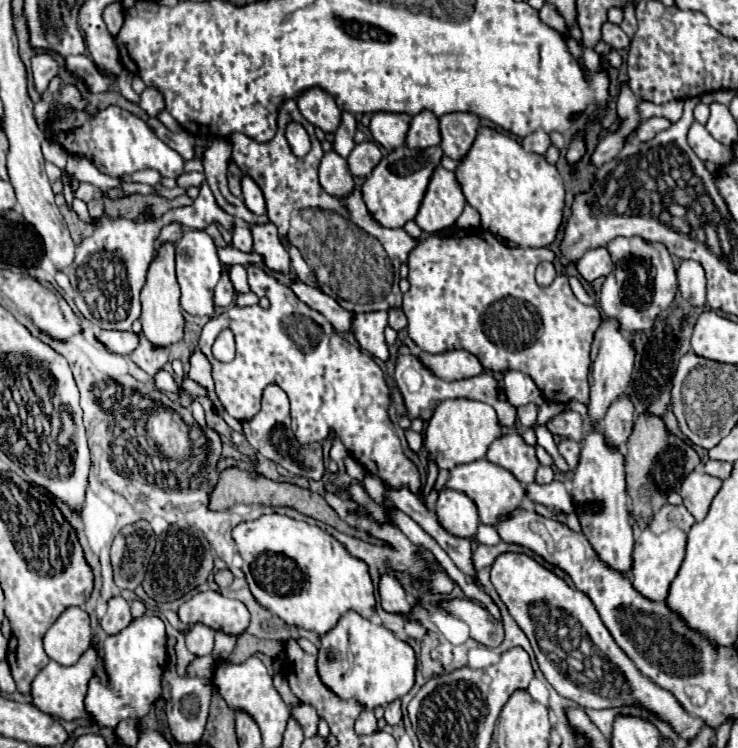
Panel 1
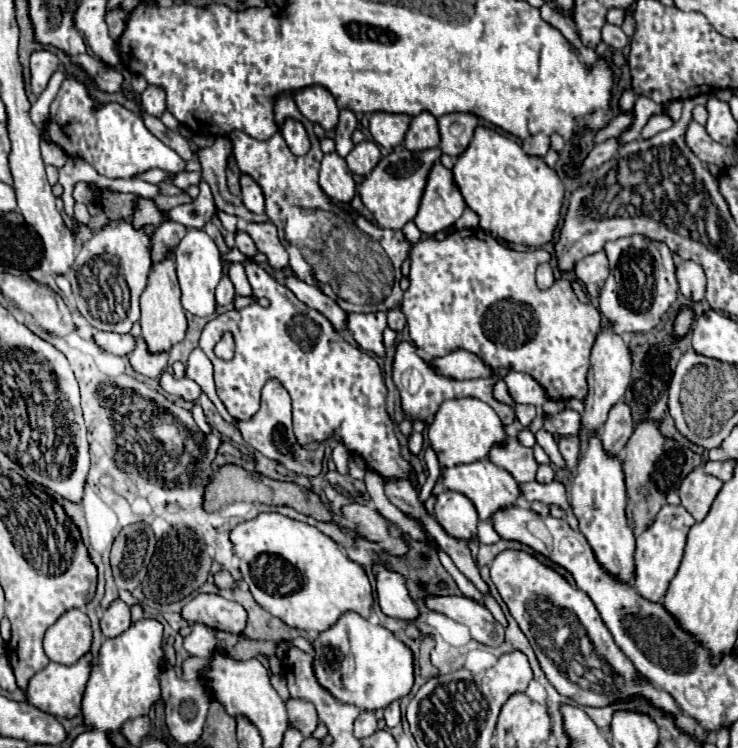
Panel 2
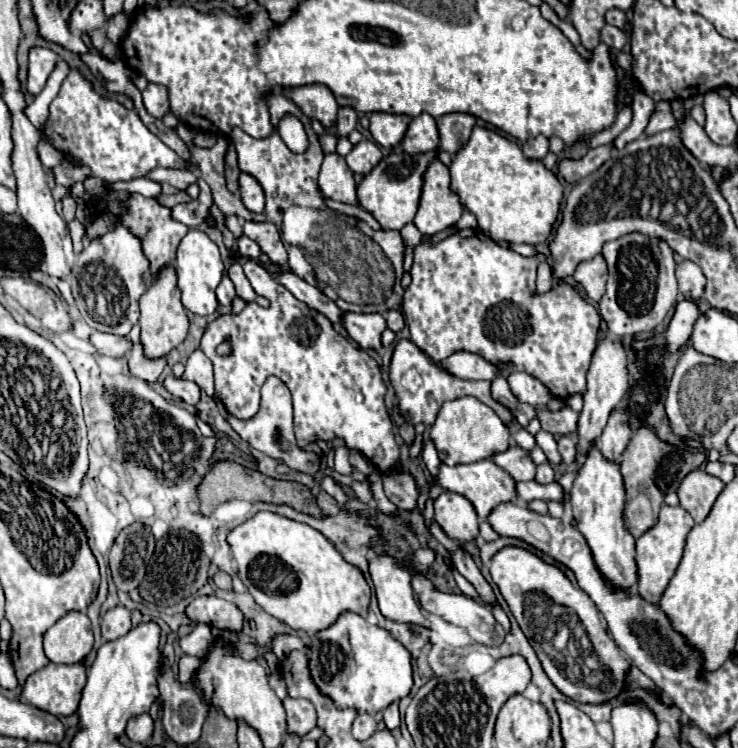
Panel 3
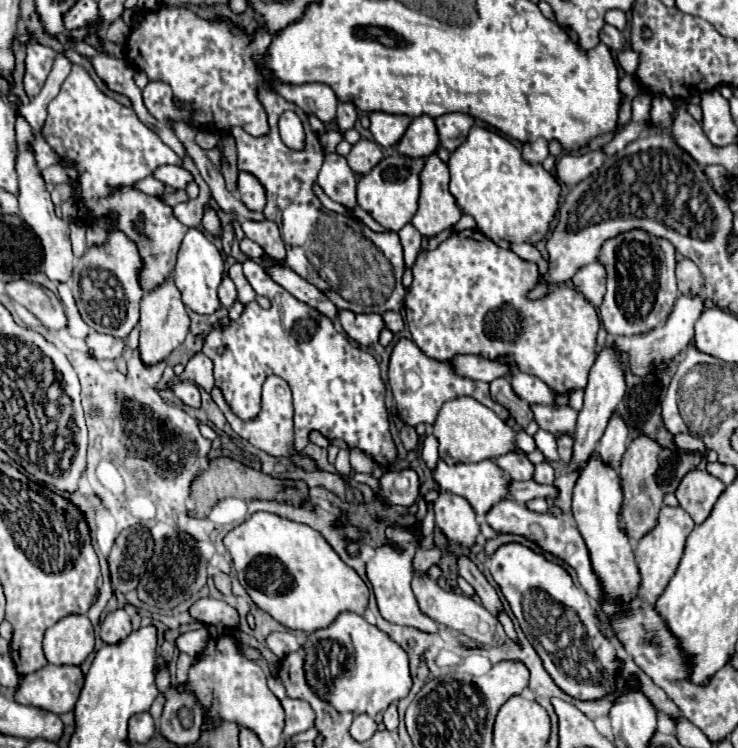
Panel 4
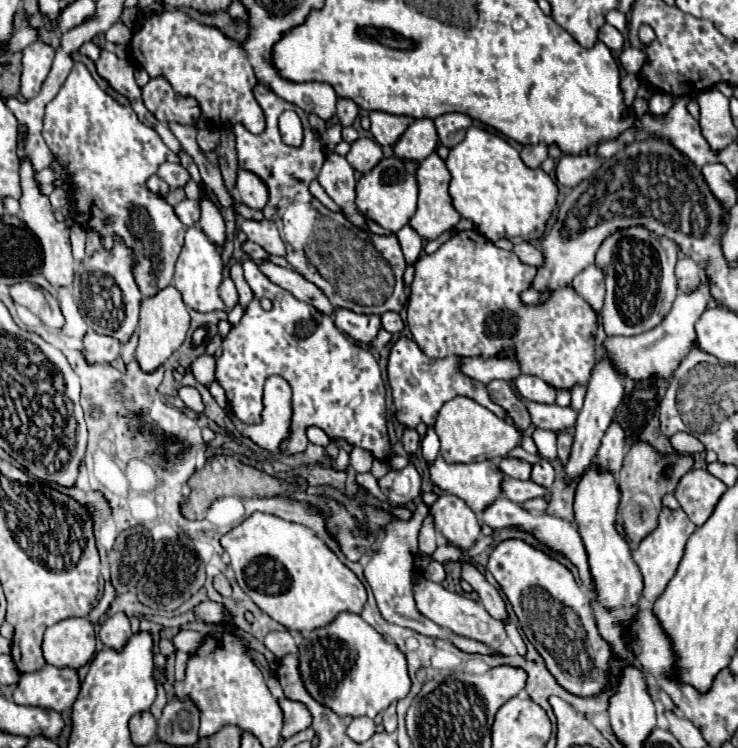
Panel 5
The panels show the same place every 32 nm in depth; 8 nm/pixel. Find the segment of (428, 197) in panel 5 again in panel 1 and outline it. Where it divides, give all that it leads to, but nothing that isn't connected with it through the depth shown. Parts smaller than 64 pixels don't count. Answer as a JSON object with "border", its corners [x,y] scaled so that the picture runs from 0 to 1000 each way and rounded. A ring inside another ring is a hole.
{"border":[[[591,222],[561,297],[575,310],[588,313],[612,302],[626,286],[629,275],[631,267],[629,259],[623,257],[623,246],[618,246],[615,230]]]}

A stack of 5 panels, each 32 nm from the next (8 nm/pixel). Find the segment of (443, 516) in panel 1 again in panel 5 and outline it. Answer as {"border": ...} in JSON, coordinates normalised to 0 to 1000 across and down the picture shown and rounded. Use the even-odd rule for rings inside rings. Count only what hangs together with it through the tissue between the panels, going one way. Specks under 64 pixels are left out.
{"border":[[[599,660],[585,676],[583,690],[588,693],[588,706],[618,733],[637,735],[650,717],[648,690],[629,674],[629,668]]]}

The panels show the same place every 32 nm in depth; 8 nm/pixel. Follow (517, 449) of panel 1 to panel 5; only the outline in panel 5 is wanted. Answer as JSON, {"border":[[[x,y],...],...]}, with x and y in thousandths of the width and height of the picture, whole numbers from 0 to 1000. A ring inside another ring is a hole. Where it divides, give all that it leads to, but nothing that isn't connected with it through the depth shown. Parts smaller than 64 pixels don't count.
{"border":[[[683,612],[675,618],[675,626],[691,636],[691,639],[699,639],[699,642],[715,642],[718,639],[718,620],[710,618],[710,615],[696,615],[696,612]]]}

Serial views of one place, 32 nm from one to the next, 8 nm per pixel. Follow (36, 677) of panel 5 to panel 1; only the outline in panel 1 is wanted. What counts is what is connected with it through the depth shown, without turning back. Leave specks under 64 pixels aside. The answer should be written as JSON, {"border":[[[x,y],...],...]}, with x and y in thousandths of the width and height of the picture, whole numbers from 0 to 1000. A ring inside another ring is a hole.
{"border":[[[122,866],[119,872],[111,874],[111,880],[98,888],[98,890],[84,890],[79,885],[68,885],[46,909],[43,909],[43,920],[41,920],[41,930],[43,930],[43,941],[49,947],[54,947],[57,952],[68,955],[68,957],[79,957],[87,963],[103,963],[103,960],[119,960],[119,955],[114,952],[114,928],[119,920],[119,909],[125,906],[125,901],[136,893],[136,882],[133,882],[133,872],[127,866]]]}

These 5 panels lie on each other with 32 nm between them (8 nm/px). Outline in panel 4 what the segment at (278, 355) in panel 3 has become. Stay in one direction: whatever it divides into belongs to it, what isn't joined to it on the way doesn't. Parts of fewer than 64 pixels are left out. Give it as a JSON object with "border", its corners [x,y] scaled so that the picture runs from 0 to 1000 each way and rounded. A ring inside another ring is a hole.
{"border":[[[344,348],[331,350],[331,369],[344,385],[350,396],[360,396],[369,404],[366,414],[358,414],[350,409],[350,404],[339,404],[328,422],[314,430],[304,425],[301,430],[306,439],[298,439],[298,430],[290,433],[290,441],[276,452],[276,473],[287,479],[290,484],[290,505],[293,516],[304,524],[304,532],[312,543],[312,548],[325,561],[344,561],[352,551],[352,524],[355,513],[366,500],[374,500],[390,511],[396,519],[398,532],[398,602],[409,604],[417,594],[417,578],[434,575],[444,588],[461,586],[474,599],[488,599],[496,607],[501,607],[512,620],[526,623],[537,612],[537,596],[531,591],[528,575],[526,575],[526,551],[520,543],[520,527],[523,516],[515,503],[515,492],[509,479],[496,471],[493,465],[477,460],[466,447],[450,449],[434,444],[434,417],[428,412],[420,412],[417,406],[401,401],[390,388],[379,385]],[[295,465],[304,465],[301,473],[295,473]]]}

